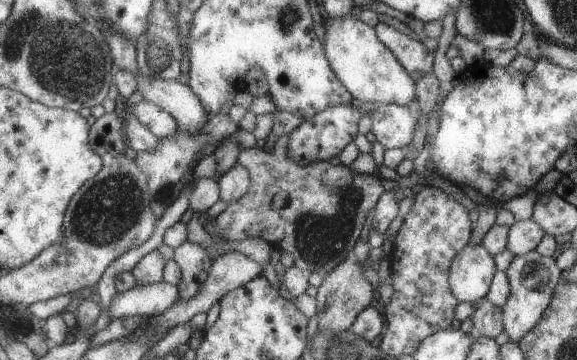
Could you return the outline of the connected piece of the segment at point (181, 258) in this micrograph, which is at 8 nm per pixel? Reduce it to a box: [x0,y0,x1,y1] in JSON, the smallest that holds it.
[172,241,214,302]

